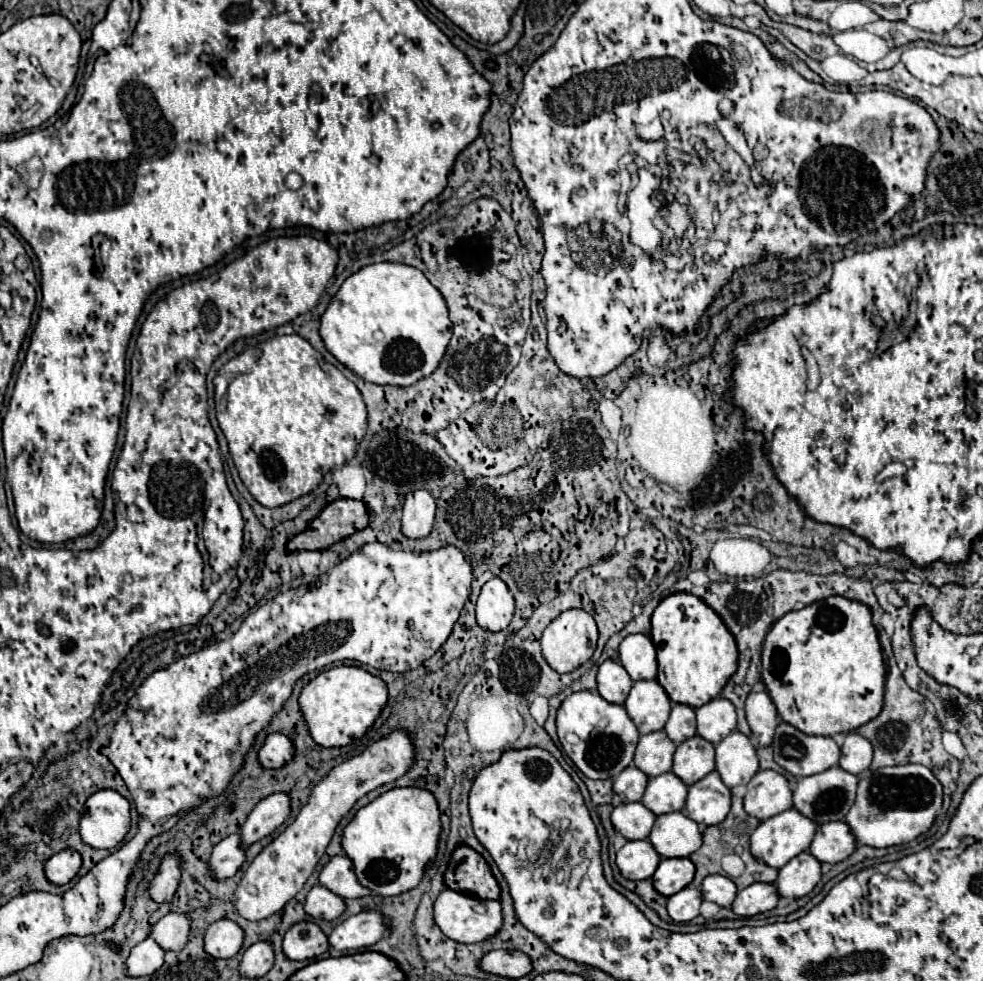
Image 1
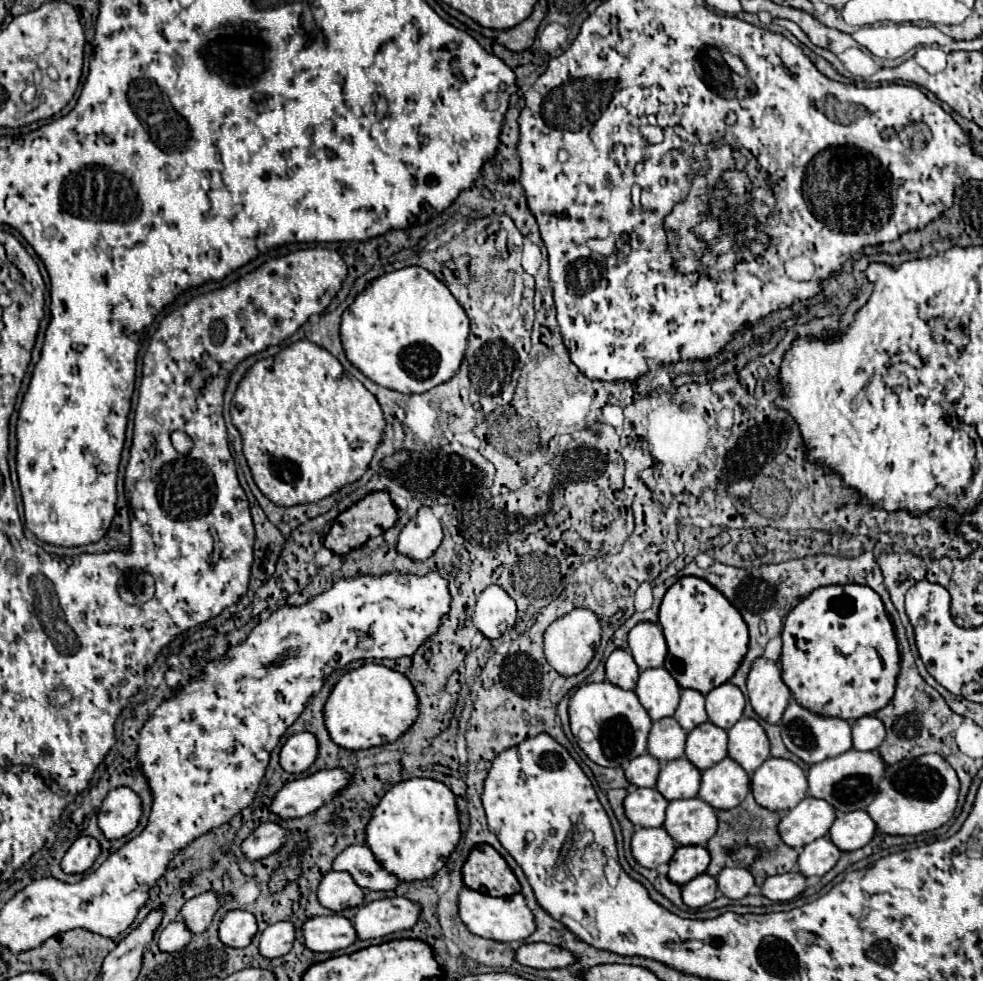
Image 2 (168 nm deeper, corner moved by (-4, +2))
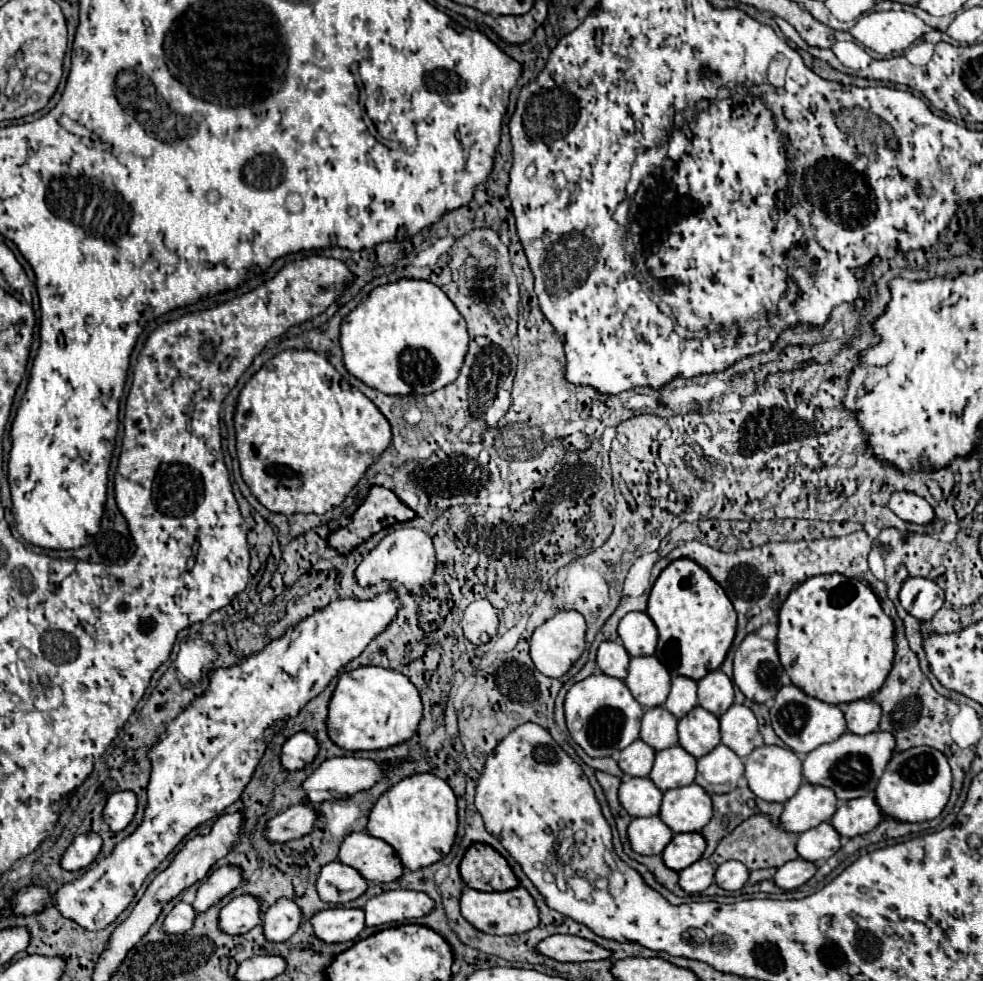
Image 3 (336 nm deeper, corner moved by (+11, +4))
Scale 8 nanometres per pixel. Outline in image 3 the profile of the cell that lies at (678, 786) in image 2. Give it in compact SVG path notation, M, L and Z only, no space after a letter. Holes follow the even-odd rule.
M680 744L658 750L650 778L660 786L660 790L692 784L696 778L696 758Z

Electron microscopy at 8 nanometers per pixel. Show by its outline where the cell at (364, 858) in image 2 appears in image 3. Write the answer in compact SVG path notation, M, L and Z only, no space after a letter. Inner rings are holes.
M354 832L340 846L340 862L360 870L368 882L392 882L402 876L402 862L394 848L368 832Z

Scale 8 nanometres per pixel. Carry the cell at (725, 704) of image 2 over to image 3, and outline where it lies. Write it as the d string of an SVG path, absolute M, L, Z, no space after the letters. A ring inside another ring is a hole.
M722 670L708 672L698 682L698 702L706 710L712 710L716 716L722 716L734 702L732 680Z

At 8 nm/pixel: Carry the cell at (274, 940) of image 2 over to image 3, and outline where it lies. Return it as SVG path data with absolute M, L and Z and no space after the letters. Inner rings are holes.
M290 898L276 900L264 912L264 918L262 918L264 934L270 942L288 940L298 930L300 922L302 922L302 908Z

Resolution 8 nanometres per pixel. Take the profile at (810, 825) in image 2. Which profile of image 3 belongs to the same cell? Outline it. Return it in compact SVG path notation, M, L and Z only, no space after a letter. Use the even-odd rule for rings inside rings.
M804 782L800 790L784 804L780 824L788 832L802 834L822 822L828 822L838 808L836 804L838 798L832 788Z

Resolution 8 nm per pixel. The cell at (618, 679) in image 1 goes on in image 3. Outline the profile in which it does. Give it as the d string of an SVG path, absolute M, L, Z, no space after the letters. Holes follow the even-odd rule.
M606 640L600 644L598 666L602 668L604 674L624 680L628 674L628 664L630 664L630 656L622 644L612 642L612 640Z

